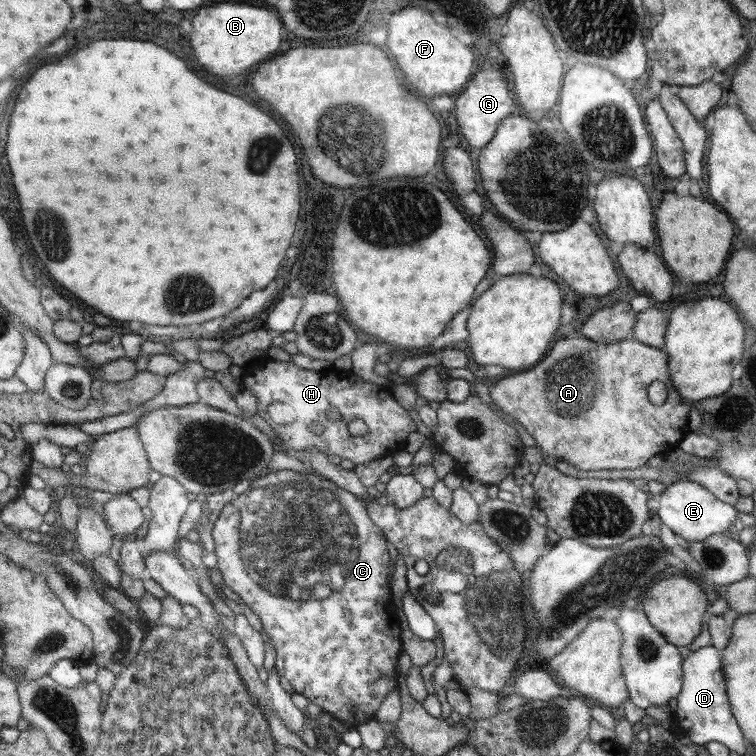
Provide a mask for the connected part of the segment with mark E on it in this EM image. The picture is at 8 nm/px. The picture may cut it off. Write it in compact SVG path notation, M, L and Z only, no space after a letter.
M676 480L665 486L658 497L660 509L657 515L661 522L686 541L702 542L708 539L708 536L722 534L736 520L736 510L732 505L725 504L709 489L692 480Z

